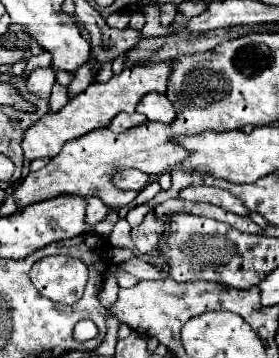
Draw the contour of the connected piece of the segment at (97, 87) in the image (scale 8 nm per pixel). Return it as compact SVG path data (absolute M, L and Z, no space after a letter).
M161 62L161 64L151 64L151 66L129 66L121 74L117 74L109 82L105 82L105 84L93 82L85 92L77 94L61 110L45 114L45 118L41 118L39 122L35 122L31 128L25 130L25 136L23 136L25 158L29 162L39 158L39 156L41 158L55 158L61 152L65 142L69 142L73 138L79 138L79 136L83 136L87 132L93 132L97 128L109 126L109 122L119 112L133 114L137 102L147 92L165 94L169 72L171 72L171 62Z

